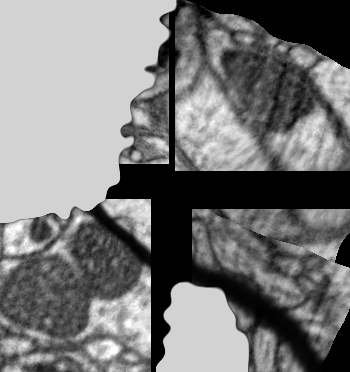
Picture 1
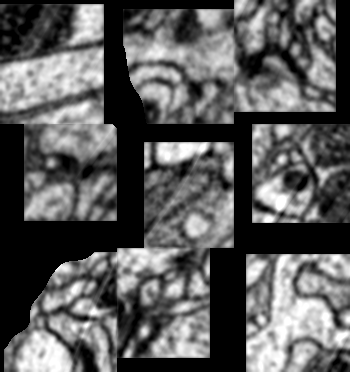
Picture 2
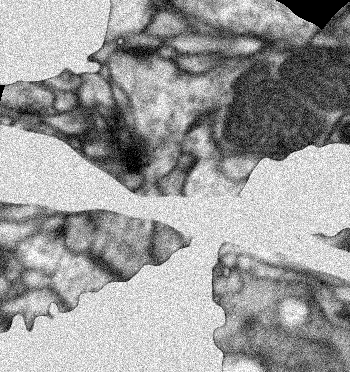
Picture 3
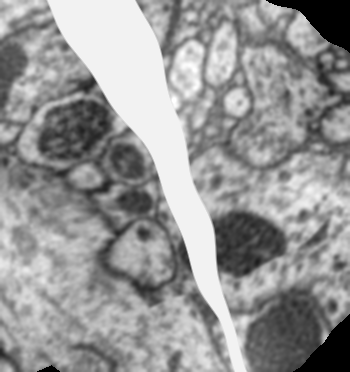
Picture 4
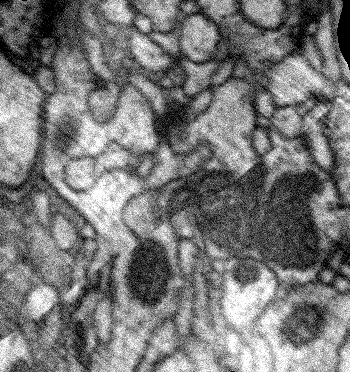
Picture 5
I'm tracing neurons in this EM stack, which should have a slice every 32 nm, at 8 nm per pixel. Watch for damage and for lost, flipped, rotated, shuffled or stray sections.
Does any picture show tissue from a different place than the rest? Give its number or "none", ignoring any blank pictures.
4

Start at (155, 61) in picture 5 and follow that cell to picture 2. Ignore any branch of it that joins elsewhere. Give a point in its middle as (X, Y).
(301, 11)

